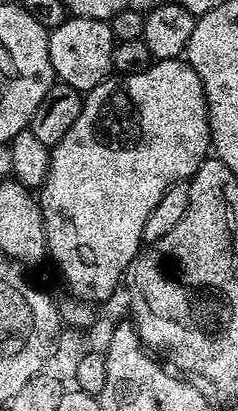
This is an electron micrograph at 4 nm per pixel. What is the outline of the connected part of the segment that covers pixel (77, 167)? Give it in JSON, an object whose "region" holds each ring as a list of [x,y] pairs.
{"region":[[[184,59],[159,60],[150,64],[147,70],[130,76],[110,74],[103,82],[99,82],[99,86],[84,93],[81,113],[79,118],[75,118],[75,126],[71,126],[71,130],[63,134],[59,143],[52,145],[49,154],[49,173],[39,189],[39,203],[47,237],[47,256],[50,261],[53,259],[57,263],[66,286],[77,295],[74,297],[85,302],[94,302],[93,300],[107,299],[116,290],[121,276],[123,280],[129,265],[136,260],[138,252],[143,247],[143,226],[147,226],[147,214],[151,214],[151,210],[159,206],[159,198],[163,198],[163,194],[171,185],[188,181],[199,170],[200,164],[210,155],[210,152],[211,133],[205,87],[203,82],[199,82],[199,74],[195,74],[193,67]]]}

